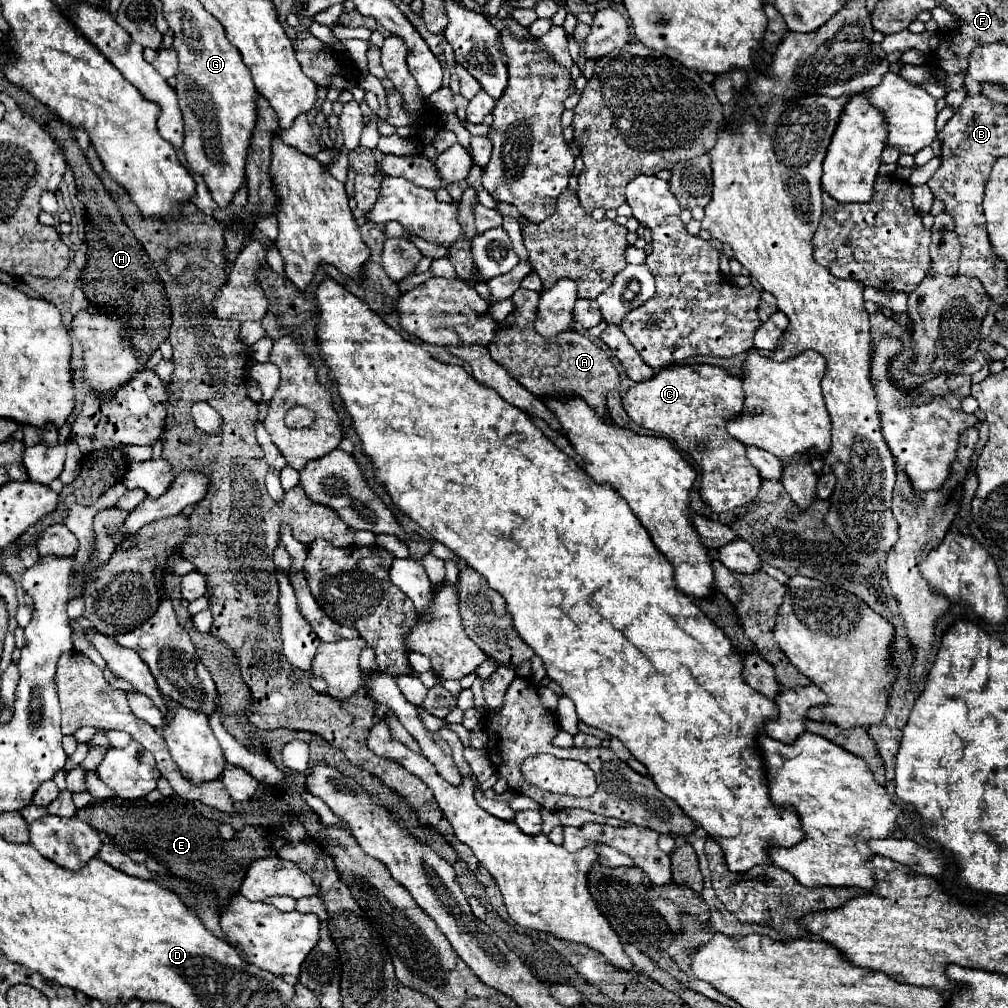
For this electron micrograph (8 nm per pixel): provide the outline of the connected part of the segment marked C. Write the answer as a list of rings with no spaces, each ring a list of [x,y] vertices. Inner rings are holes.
[[[708,364],[672,366],[670,370],[660,370],[654,378],[628,388],[622,396],[622,406],[638,426],[676,440],[676,444],[696,460],[702,470],[702,500],[714,512],[726,512],[754,500],[762,478],[750,464],[746,446],[726,430],[728,420],[748,410],[740,376]]]

